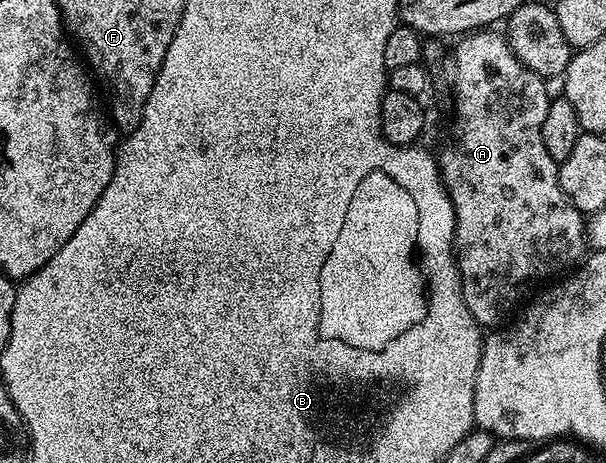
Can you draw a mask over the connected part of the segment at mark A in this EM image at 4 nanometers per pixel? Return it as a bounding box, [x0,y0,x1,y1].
[440,30,588,326]

